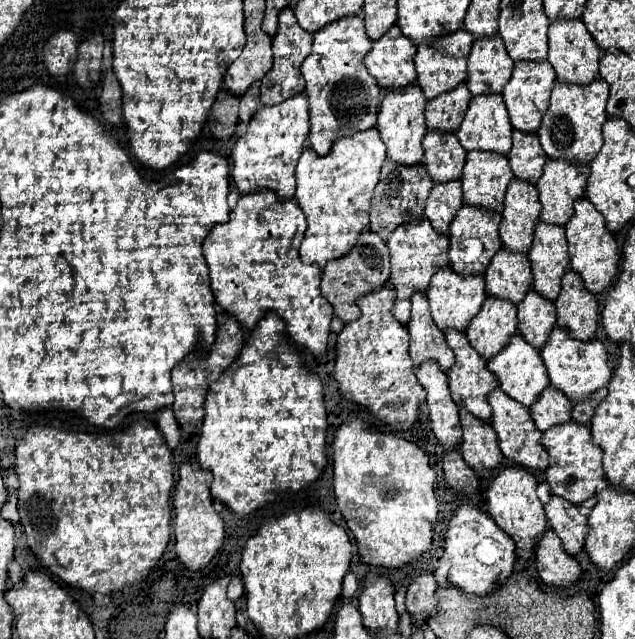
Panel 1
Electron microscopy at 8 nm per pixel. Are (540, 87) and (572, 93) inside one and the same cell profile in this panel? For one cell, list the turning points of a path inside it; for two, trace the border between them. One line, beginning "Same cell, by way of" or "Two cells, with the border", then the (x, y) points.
Two cells, with the border (537, 133), (544, 112), (546, 112), (546, 110), (548, 109), (552, 88), (554, 87), (555, 81), (557, 81)

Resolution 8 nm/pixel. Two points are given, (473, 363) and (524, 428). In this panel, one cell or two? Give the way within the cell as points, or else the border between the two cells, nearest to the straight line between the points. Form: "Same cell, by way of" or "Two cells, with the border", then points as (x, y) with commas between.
Two cells, with the border (490, 420), (492, 415), (492, 409), (490, 403), (488, 402), (488, 394), (492, 390), (495, 390), (497, 387), (499, 387)

